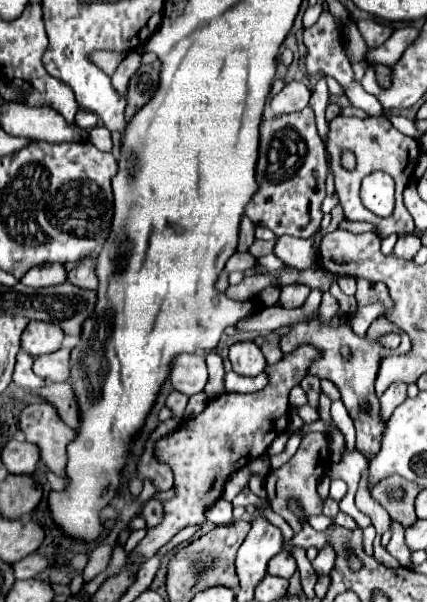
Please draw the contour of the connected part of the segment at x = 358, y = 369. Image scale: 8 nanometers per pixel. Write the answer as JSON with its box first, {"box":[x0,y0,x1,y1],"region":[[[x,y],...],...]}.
{"box":[280,308,410,457],"region":[[[318,308],[313,315],[313,318],[308,321],[302,321],[302,323],[294,323],[294,325],[288,325],[290,327],[290,333],[286,333],[282,339],[280,339],[280,349],[284,353],[290,353],[294,347],[302,345],[302,343],[314,343],[318,345],[318,349],[324,351],[320,363],[314,363],[314,367],[310,369],[310,375],[318,375],[320,379],[330,379],[342,393],[342,403],[346,405],[348,409],[348,415],[352,417],[354,425],[356,425],[356,447],[360,447],[368,457],[376,455],[378,447],[380,447],[380,439],[382,439],[382,429],[384,429],[384,423],[380,421],[378,417],[378,411],[380,411],[380,405],[378,405],[378,397],[374,395],[374,381],[378,377],[378,369],[380,369],[380,361],[386,357],[386,355],[392,355],[392,351],[388,349],[382,349],[374,343],[374,339],[378,335],[384,335],[384,333],[390,333],[390,331],[396,331],[400,333],[402,337],[402,343],[398,347],[398,353],[406,353],[410,349],[410,339],[408,335],[396,327],[388,317],[376,317],[366,333],[366,337],[358,337],[352,327],[350,327],[350,321],[344,321],[342,325],[338,327],[332,327],[332,321],[320,321],[320,309]]]}

